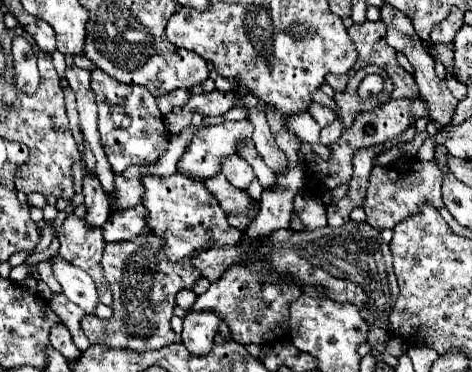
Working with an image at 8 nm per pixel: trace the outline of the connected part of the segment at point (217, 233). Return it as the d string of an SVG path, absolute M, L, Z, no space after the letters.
M180 173L168 175L164 179L156 175L144 175L144 195L142 205L148 211L148 225L154 233L166 239L164 253L170 261L180 261L188 257L194 249L202 251L206 245L236 245L243 233L228 225L226 213L220 209L218 201L204 187L202 181L192 181Z

